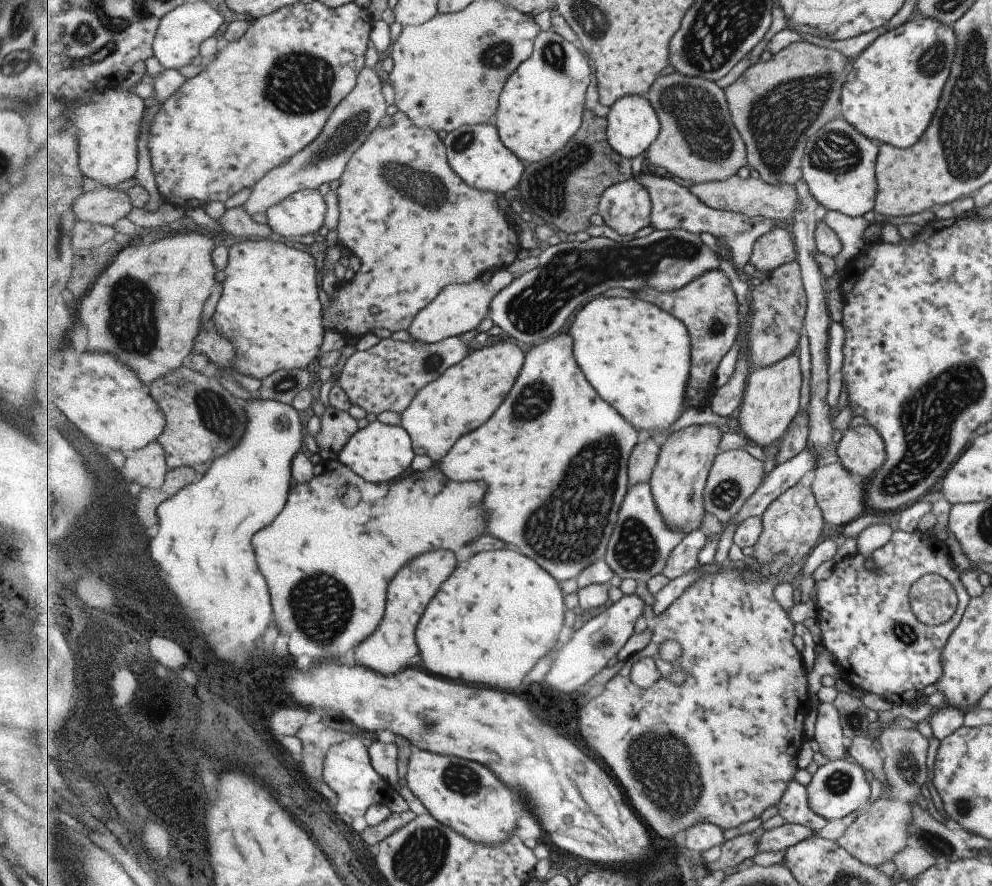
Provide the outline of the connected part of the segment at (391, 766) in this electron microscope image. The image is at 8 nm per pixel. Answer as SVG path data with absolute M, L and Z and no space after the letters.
M377 738L368 742L372 766L377 769L378 774L385 778L394 788L402 788L401 776L399 775L400 748L396 743L386 743Z

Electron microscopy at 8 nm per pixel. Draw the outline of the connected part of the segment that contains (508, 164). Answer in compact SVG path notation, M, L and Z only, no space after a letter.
M494 122L461 126L449 132L444 141L453 167L470 186L499 195L508 194L510 190L521 186L528 165L502 140Z

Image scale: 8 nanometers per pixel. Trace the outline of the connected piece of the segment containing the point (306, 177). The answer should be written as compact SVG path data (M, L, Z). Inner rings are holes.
M366 67L359 76L357 87L349 94L343 103L333 112L329 123L322 133L309 147L293 156L288 163L276 167L264 179L257 182L252 195L244 206L250 214L268 212L269 208L281 203L292 196L305 190L316 190L324 184L340 180L351 163L352 157L364 146L370 134L388 114L388 99L385 97L385 76L379 67Z

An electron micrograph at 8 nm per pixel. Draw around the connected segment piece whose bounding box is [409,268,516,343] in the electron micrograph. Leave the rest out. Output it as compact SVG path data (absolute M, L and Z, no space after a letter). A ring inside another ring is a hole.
M502 268L492 276L491 281L476 279L466 284L446 287L438 298L417 316L409 332L416 340L425 343L439 343L450 337L464 337L488 318L494 299L516 280L514 275L510 270Z

